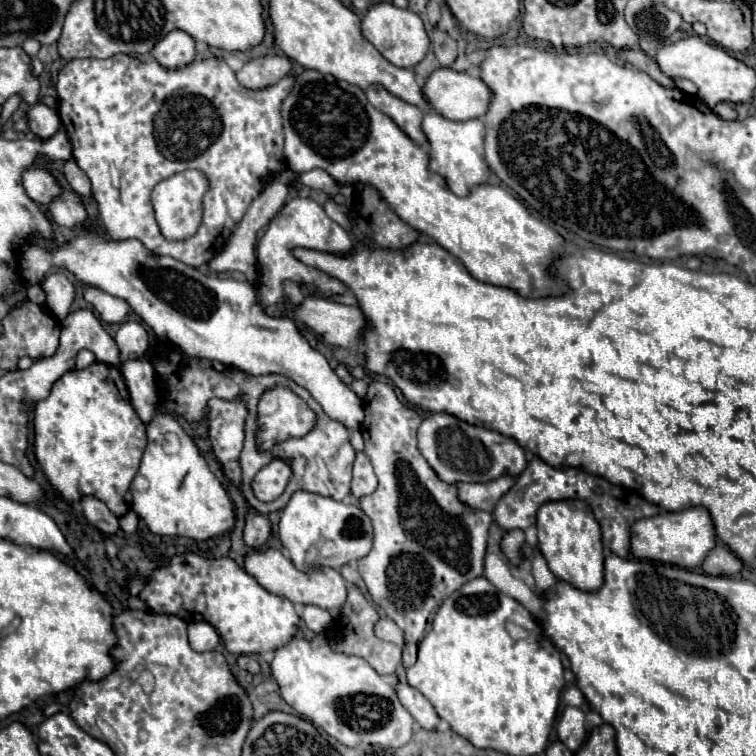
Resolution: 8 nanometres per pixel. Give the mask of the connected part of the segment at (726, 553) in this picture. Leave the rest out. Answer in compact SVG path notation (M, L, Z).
M722 542L716 544L714 550L706 556L700 570L710 576L734 576L744 568L744 562Z

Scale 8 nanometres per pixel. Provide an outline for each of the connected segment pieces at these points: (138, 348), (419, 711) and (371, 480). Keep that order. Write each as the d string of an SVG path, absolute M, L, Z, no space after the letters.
M124 322L116 332L116 344L120 348L120 360L142 358L148 352L148 332L140 322Z
M396 684L396 694L402 702L402 706L414 716L414 720L424 728L424 730L434 730L440 722L434 706L412 686L408 684Z
M356 452L356 460L354 460L354 472L352 472L352 494L356 498L362 498L370 492L374 492L378 486L374 468L368 460L368 456L364 452Z

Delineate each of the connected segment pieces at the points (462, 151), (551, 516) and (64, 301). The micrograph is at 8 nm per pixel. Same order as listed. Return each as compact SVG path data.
M430 110L424 116L422 130L430 142L430 170L438 172L456 196L468 196L472 188L488 182L490 168L484 160L484 122L480 118L454 122Z
M556 500L542 504L536 514L536 530L538 530L538 548L556 578L586 592L594 592L602 586L604 550L600 526L586 500Z
M54 272L42 280L42 290L46 294L46 308L58 320L64 320L64 316L68 316L70 306L76 298L74 284L66 278L66 274Z

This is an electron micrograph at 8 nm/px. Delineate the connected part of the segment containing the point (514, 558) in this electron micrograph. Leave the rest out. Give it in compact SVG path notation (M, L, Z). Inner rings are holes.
M512 530L504 534L502 540L502 552L508 556L510 564L518 564L520 562L520 546L524 542L524 532L522 530Z

